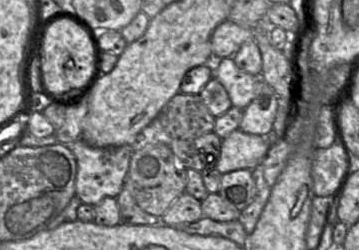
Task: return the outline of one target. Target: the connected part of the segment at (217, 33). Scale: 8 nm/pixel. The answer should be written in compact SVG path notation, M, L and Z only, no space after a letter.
M225 20L213 31L210 42L214 60L233 57L248 40L254 39L254 30Z

